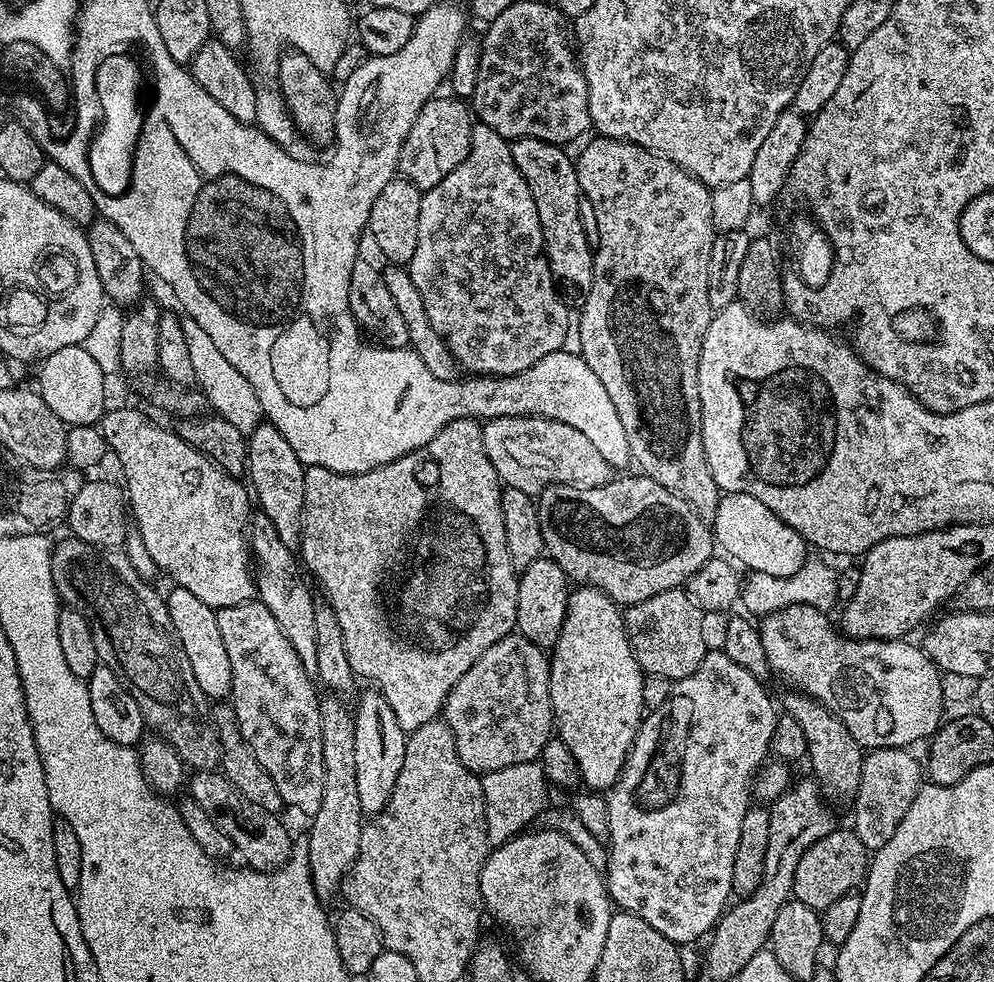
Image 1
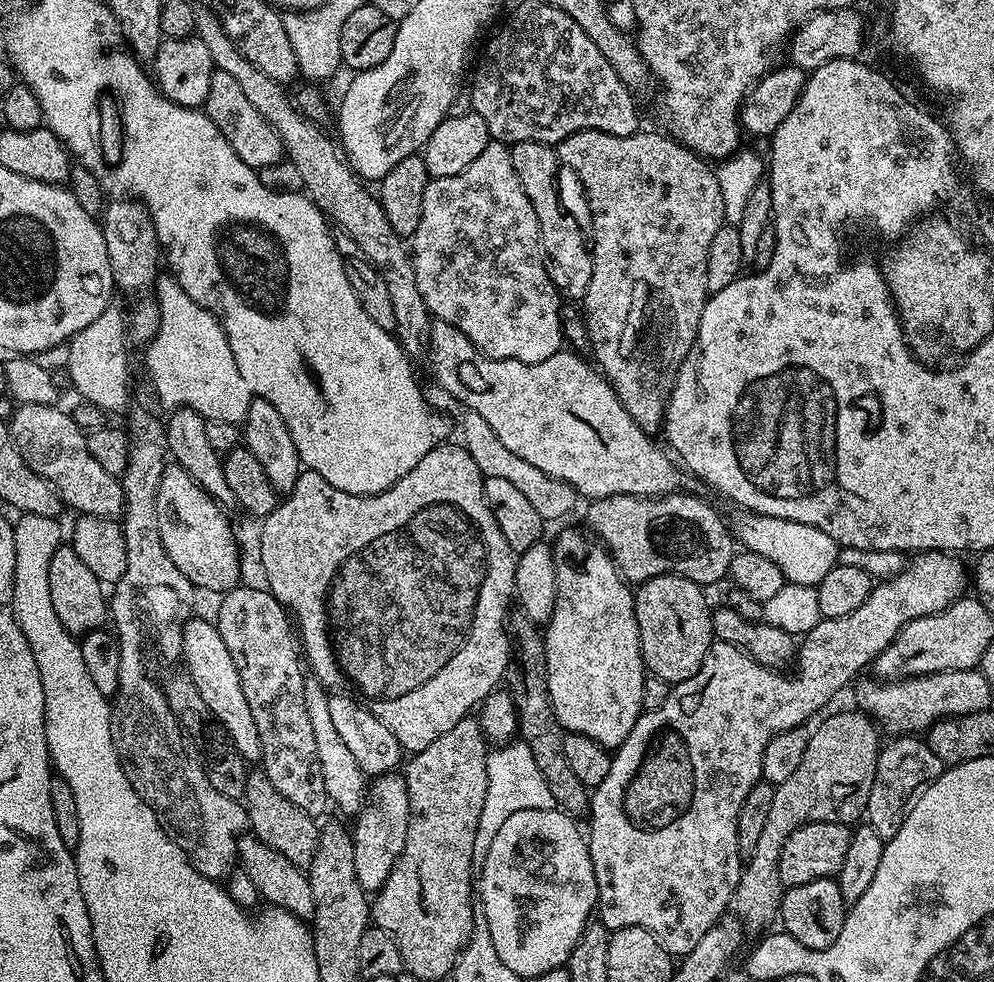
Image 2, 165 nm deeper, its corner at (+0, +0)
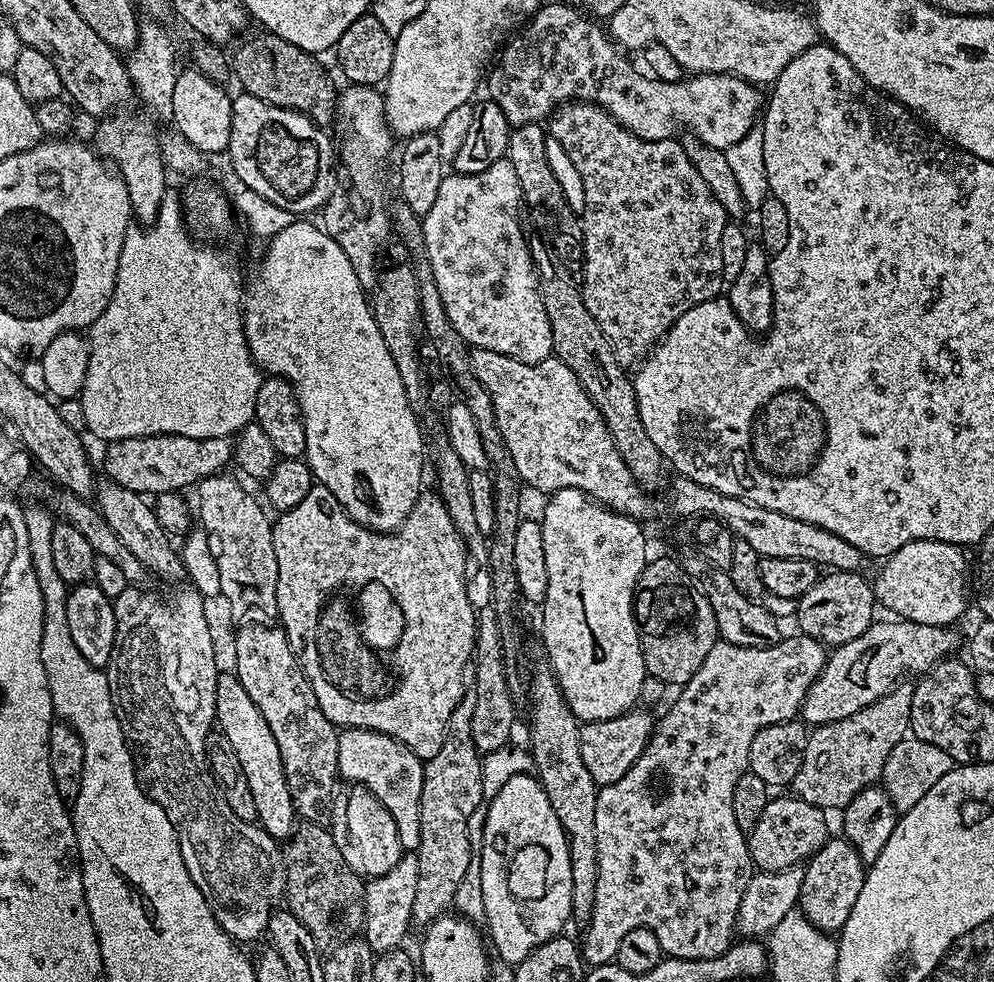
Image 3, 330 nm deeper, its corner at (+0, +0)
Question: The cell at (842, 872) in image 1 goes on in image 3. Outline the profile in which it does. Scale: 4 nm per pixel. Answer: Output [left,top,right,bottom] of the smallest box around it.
[747,794,830,872]

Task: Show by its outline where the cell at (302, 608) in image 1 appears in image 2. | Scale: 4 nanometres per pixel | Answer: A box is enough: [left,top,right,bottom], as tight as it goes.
[305,675,366,818]

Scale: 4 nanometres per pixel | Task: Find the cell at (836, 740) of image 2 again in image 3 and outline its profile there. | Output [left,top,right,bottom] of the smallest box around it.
[791,683,914,810]

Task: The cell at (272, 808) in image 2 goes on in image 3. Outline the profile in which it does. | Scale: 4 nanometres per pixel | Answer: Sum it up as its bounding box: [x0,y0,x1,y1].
[282,823,365,946]

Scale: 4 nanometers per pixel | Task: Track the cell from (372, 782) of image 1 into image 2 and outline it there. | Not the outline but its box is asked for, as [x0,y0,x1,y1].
[352,771,411,892]

